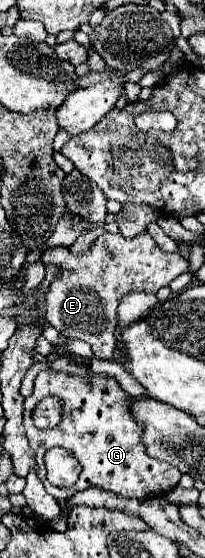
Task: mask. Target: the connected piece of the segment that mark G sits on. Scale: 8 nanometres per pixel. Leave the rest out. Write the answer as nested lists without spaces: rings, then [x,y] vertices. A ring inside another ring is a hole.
[[[50,369],[48,371],[40,371],[38,377],[36,377],[36,381],[34,381],[34,393],[26,397],[26,401],[24,401],[24,427],[26,427],[26,437],[30,441],[30,447],[32,447],[34,455],[36,455],[36,471],[38,471],[38,477],[44,481],[46,491],[52,497],[56,497],[58,501],[70,499],[76,491],[58,489],[58,487],[50,485],[44,479],[44,453],[50,447],[62,447],[62,449],[70,451],[80,461],[80,465],[82,465],[82,477],[78,479],[78,491],[88,489],[88,487],[100,487],[100,489],[106,489],[106,491],[114,491],[114,493],[118,493],[122,497],[142,499],[142,497],[166,495],[180,481],[180,471],[176,467],[172,467],[172,465],[168,465],[164,461],[156,461],[156,459],[152,459],[152,457],[146,455],[146,447],[140,441],[142,427],[134,421],[134,417],[130,413],[130,397],[120,389],[120,385],[116,383],[114,377],[94,375],[92,381],[84,381],[82,377],[68,375],[68,373],[64,372],[50,371]],[[46,395],[58,395],[62,399],[62,409],[64,411],[70,411],[70,429],[46,429],[44,431],[44,429],[36,429],[34,427],[34,423],[32,423],[32,409]]]

